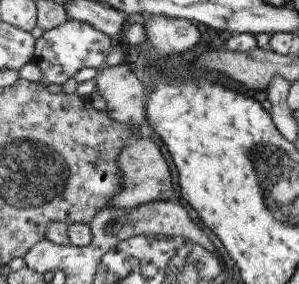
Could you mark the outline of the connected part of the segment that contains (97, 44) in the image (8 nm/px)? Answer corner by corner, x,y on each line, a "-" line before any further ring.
67,19
55,28
44,30
39,38
34,39
30,62
39,68
44,83
62,84
80,68
101,68
110,46
111,39
104,32
86,22

